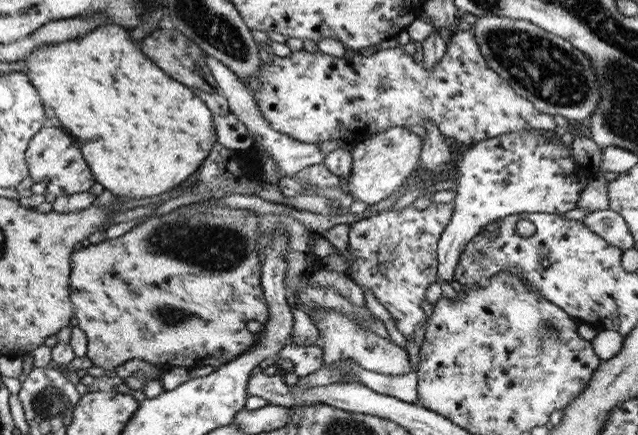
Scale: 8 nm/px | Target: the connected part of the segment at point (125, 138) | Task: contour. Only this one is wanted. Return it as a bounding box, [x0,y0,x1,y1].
[21,24,216,199]

